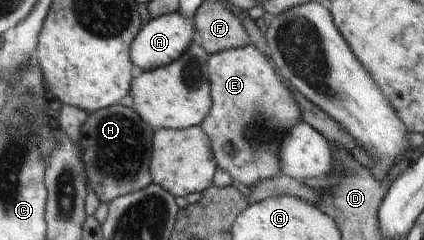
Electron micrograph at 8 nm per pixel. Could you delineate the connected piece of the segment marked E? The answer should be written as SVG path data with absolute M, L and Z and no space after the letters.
M254 43L212 54L208 72L212 106L199 127L210 139L217 167L249 188L280 175L280 143L292 125L302 121L291 88Z

